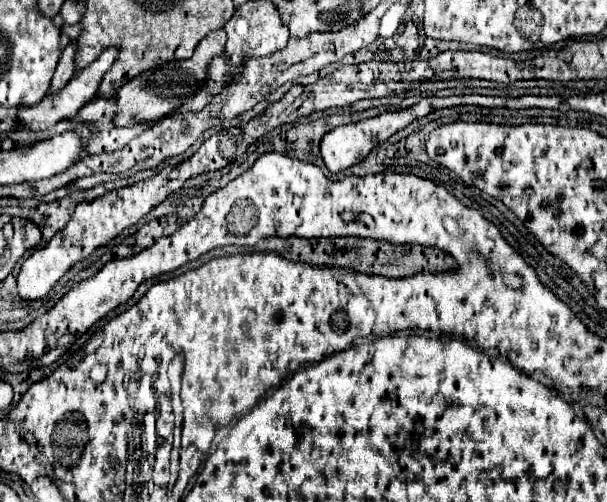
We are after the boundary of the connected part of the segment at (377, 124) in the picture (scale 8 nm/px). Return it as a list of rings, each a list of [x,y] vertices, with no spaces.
[[[422,101],[418,105],[412,105],[408,109],[400,109],[400,111],[392,111],[392,113],[382,113],[382,115],[376,115],[376,117],[370,117],[370,119],[364,119],[360,123],[352,123],[352,125],[342,125],[342,127],[336,127],[332,131],[328,131],[322,141],[320,141],[320,153],[322,153],[322,159],[326,163],[326,167],[330,169],[330,173],[342,173],[346,171],[348,167],[360,163],[362,159],[366,159],[366,155],[378,145],[378,143],[384,143],[388,137],[392,137],[396,131],[404,129],[406,125],[410,125],[412,121],[428,115],[432,111],[430,103],[428,101]]]

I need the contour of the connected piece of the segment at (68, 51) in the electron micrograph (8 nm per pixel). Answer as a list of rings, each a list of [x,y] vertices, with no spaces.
[[[70,41],[68,47],[64,49],[60,63],[56,67],[56,73],[52,77],[48,93],[58,93],[60,89],[64,89],[68,85],[68,81],[72,79],[72,75],[74,75],[74,41]]]

